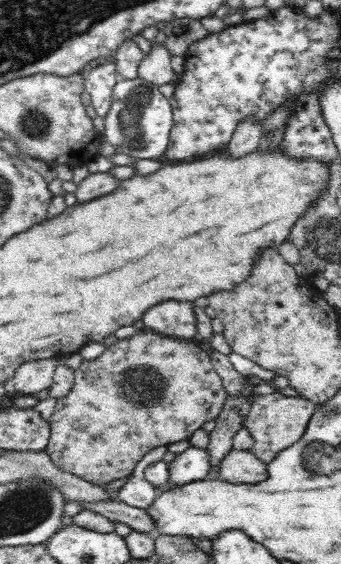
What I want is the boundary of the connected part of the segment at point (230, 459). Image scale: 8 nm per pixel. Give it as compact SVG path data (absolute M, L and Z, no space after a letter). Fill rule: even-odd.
M233 448L221 460L218 477L231 484L257 484L269 478L267 465L251 451Z

